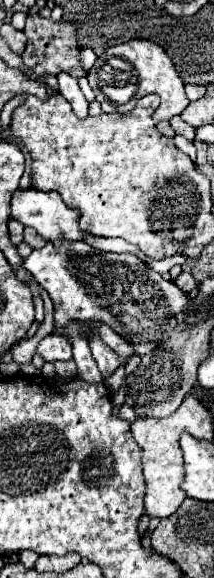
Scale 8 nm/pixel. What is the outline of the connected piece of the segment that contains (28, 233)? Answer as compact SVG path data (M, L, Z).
M25 228L25 242L31 246L31 248L43 248L47 244L45 238L41 238L33 228Z

